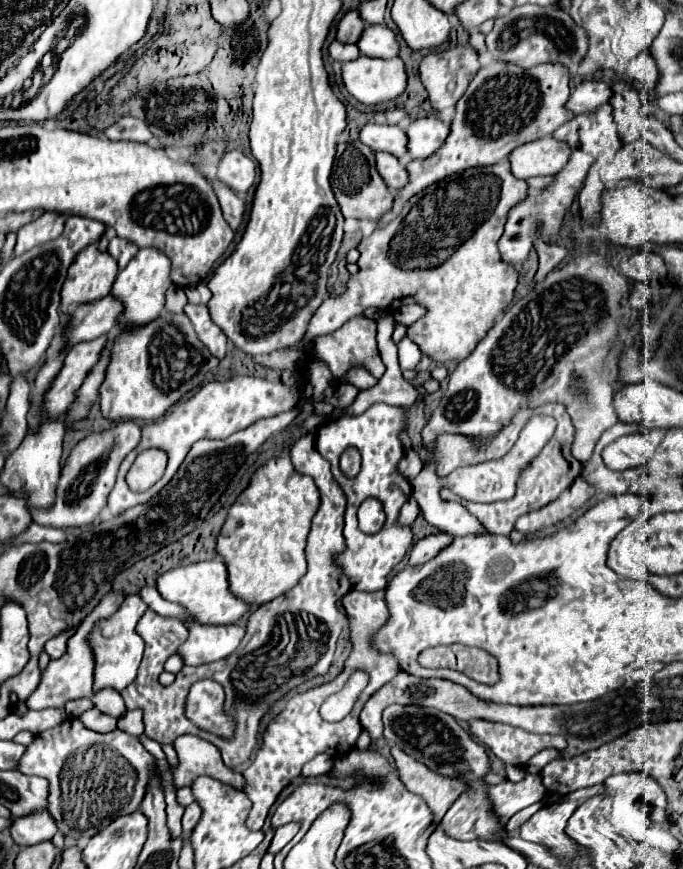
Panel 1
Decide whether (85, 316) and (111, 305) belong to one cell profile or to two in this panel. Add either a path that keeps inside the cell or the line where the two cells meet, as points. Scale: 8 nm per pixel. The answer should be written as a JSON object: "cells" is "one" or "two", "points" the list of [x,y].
{"cells":"one","points":[[98,312]]}

